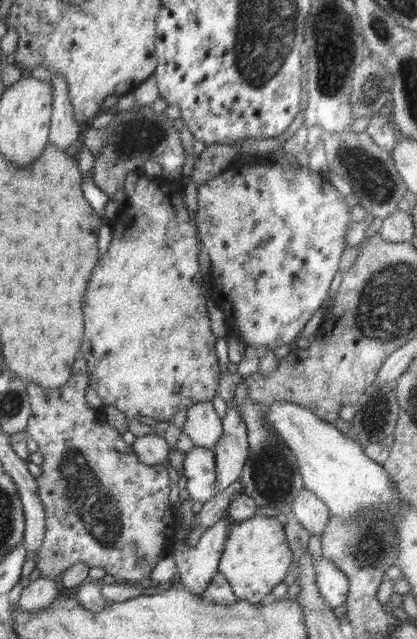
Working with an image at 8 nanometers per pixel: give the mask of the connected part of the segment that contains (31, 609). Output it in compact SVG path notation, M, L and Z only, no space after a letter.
M40 576L36 581L32 581L28 587L24 587L18 601L18 607L31 614L38 613L38 611L50 607L62 591L54 580Z

